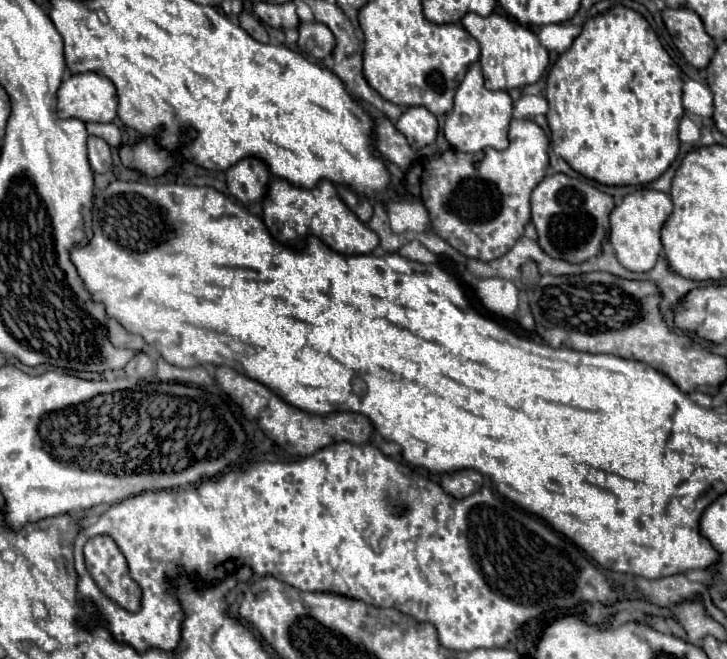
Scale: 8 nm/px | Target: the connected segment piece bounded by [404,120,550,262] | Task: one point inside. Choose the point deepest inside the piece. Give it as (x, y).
(479, 203)

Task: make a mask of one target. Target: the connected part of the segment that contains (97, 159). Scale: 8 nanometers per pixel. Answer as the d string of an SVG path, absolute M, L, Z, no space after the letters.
M88 136L88 158L94 172L108 172L112 166L110 146L96 136Z

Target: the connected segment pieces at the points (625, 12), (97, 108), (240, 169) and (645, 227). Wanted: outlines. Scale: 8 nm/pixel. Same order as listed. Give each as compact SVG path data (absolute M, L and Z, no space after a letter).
M614 6L590 18L574 44L560 54L546 78L552 148L578 174L606 186L640 186L660 178L676 160L678 124L684 116L682 76L650 24L636 10Z
M84 72L72 74L62 82L58 90L58 116L60 118L78 118L82 122L112 122L116 118L116 88L110 80L100 74Z
M240 160L226 172L226 186L230 196L240 204L262 202L270 184L270 170L262 160Z
M642 188L634 194L624 196L622 204L614 208L610 216L610 244L616 250L616 256L620 264L632 272L648 272L654 268L660 252L662 252L662 242L660 242L660 230L668 216L672 214L672 200L668 194Z

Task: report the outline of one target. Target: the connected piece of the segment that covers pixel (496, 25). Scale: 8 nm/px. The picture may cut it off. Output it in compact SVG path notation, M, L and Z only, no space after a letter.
M468 12L462 18L462 26L478 40L482 56L480 56L480 66L484 72L486 88L488 90L512 90L512 88L524 88L528 84L534 84L540 80L548 66L548 50L542 48L538 36L518 24L516 20L500 14L490 14L490 16L478 16L474 12Z

